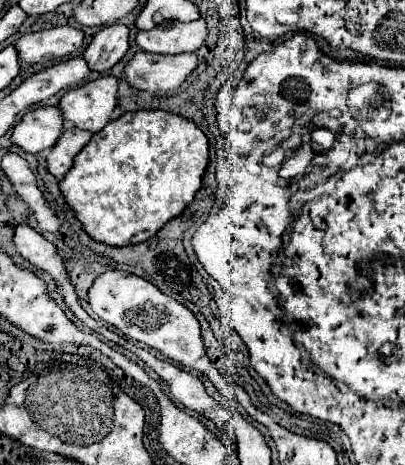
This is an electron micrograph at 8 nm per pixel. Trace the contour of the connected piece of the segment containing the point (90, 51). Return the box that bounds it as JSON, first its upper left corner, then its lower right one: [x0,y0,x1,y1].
[83,23,129,73]

